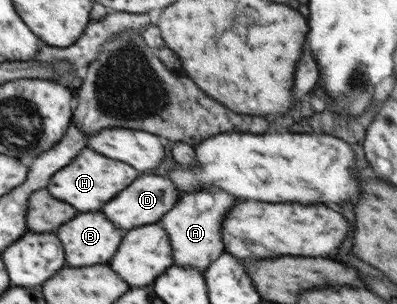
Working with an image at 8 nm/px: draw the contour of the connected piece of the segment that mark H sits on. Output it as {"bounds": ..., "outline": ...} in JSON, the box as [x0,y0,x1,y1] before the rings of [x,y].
{"bounds":[47,148,137,212],"outline":[[[83,148],[81,154],[65,168],[61,168],[47,184],[47,190],[53,194],[53,198],[63,200],[77,208],[79,212],[95,212],[99,210],[105,202],[115,198],[125,186],[129,186],[137,178],[137,170],[123,162],[109,160],[89,148]]]}

